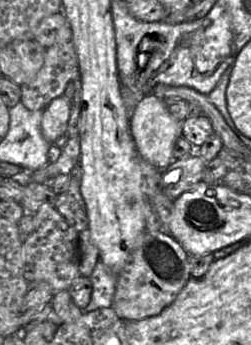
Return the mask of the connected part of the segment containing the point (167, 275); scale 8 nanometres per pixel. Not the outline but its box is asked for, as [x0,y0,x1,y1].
[112,231,191,321]

